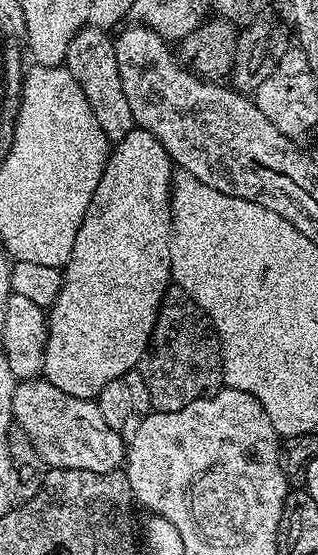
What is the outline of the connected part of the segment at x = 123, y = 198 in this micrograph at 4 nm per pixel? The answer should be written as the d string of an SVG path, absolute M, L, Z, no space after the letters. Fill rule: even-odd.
M134 128L126 137L115 143L111 147L108 155L108 163L102 172L102 180L98 180L98 188L94 188L94 200L90 200L90 208L86 208L86 216L78 228L78 236L74 240L72 255L68 265L63 267L64 283L54 300L54 304L47 311L48 320L48 343L44 349L44 369L43 377L54 388L66 392L70 396L79 398L95 399L96 395L106 388L106 384L118 382L124 375L137 369L141 358L144 357L144 351L148 348L148 341L152 339L152 329L158 316L158 308L162 296L169 288L172 277L172 179L174 177L174 163L172 158L162 148L153 134Z

